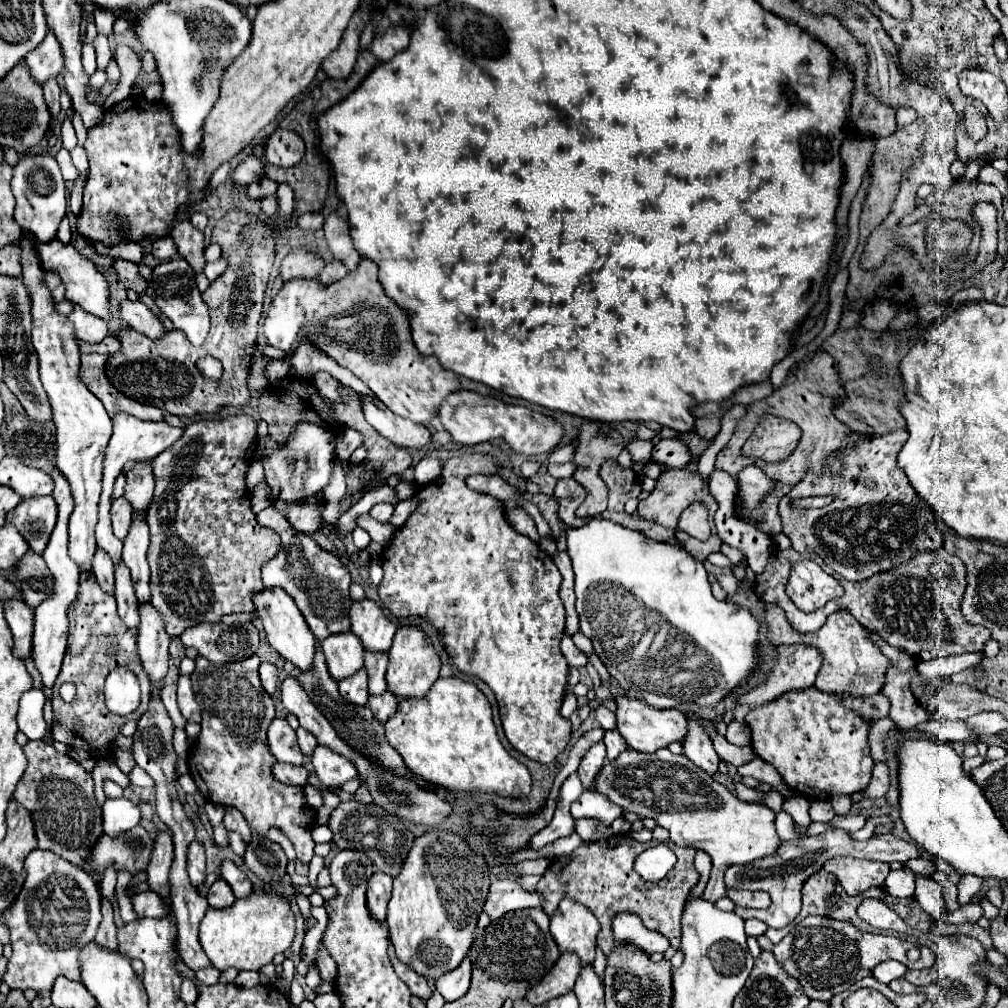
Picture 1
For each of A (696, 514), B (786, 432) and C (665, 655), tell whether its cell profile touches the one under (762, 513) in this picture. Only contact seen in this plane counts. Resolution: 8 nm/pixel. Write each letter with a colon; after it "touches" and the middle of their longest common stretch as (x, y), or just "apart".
A: apart
B: touches (755, 428)
C: apart

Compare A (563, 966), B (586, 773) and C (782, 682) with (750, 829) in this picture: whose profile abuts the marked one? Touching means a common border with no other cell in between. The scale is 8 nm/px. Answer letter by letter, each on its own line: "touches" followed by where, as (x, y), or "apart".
A: apart
B: touches (597, 775)
C: apart

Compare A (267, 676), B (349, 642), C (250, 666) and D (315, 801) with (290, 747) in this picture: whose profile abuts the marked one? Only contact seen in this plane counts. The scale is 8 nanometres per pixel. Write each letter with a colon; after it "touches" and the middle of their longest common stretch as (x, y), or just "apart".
A: apart
B: apart
C: touches (267, 740)
D: apart

